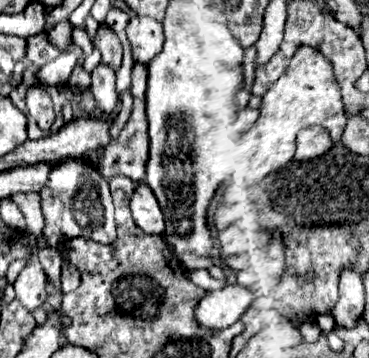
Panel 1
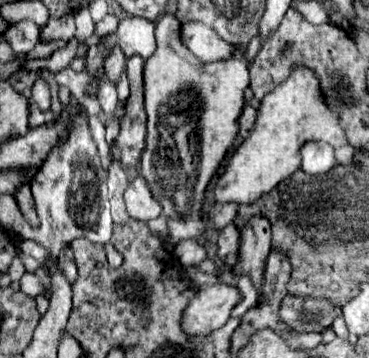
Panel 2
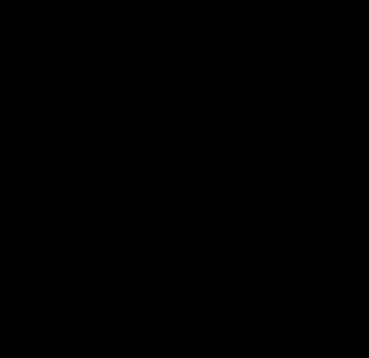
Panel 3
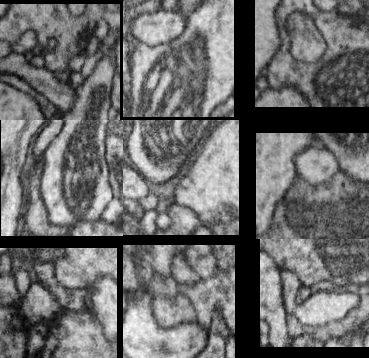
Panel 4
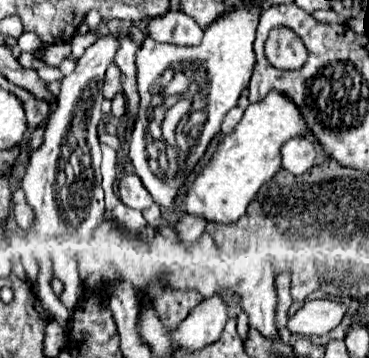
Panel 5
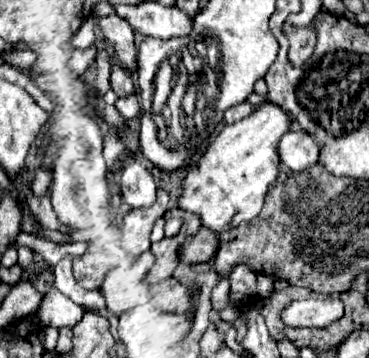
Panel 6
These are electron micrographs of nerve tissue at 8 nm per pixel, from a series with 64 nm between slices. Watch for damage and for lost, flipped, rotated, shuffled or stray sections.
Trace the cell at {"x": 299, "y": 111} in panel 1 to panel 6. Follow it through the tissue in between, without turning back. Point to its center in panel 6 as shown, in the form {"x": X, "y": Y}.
{"x": 228, "y": 188}

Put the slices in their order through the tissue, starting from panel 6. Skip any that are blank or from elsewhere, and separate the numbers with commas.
6, 4, 5, 2, 1

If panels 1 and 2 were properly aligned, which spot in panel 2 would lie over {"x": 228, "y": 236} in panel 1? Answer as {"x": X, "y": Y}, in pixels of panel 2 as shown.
{"x": 232, "y": 229}

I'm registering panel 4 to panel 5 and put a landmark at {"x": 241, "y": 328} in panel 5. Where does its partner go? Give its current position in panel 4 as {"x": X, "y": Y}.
{"x": 228, "y": 334}

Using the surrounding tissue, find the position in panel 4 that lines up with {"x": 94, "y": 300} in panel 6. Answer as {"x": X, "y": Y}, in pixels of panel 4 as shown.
{"x": 82, "y": 299}

